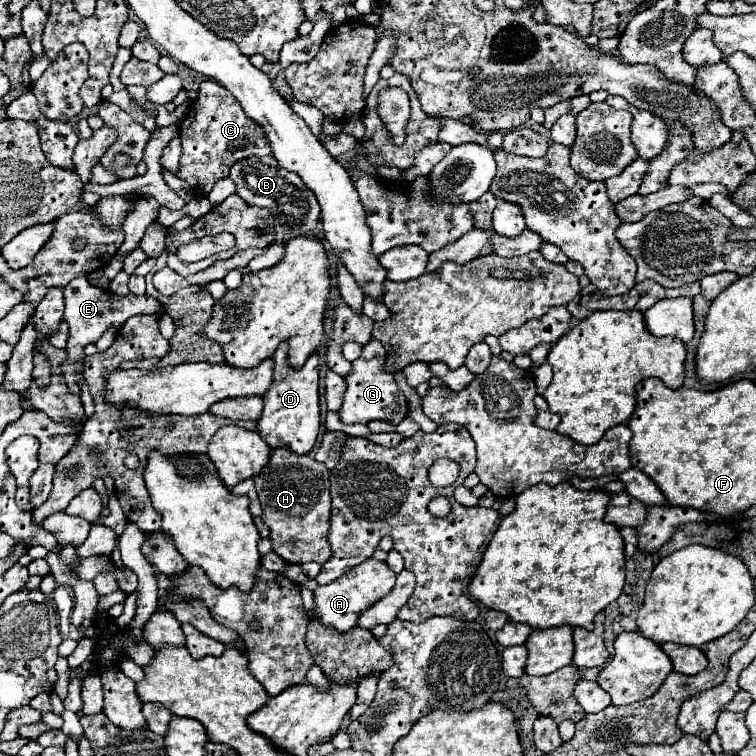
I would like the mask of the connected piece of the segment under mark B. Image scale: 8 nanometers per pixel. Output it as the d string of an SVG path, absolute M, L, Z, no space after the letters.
M250 156L246 160L238 160L232 170L230 178L236 184L238 196L250 204L250 206L260 206L268 208L274 216L276 224L276 242L286 242L298 236L312 236L316 232L316 226L320 222L320 206L316 202L314 192L310 192L304 182L300 180L298 174L292 174L284 168L278 166L274 156L258 158Z

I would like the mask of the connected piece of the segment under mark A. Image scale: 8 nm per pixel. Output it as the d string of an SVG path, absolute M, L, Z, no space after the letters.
M368 558L362 564L354 566L350 572L346 572L342 578L334 580L332 584L318 586L314 590L314 608L306 610L310 620L318 620L324 626L336 628L338 632L346 632L356 626L358 616L370 608L376 600L386 596L396 582L396 574L388 568L386 562L380 562L376 558Z

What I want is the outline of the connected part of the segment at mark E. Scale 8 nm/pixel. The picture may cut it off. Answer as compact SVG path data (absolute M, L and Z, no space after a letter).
M80 276L74 278L66 288L64 288L64 300L66 300L66 312L64 312L64 320L70 326L70 338L68 338L68 362L62 364L64 370L64 378L66 384L70 388L70 392L74 392L76 396L80 396L80 388L76 384L76 376L82 372L82 358L84 358L84 346L90 342L96 342L108 328L122 328L122 324L126 324L126 320L130 316L138 314L158 314L162 310L162 304L152 298L152 296L136 296L128 294L126 296L118 296L112 294L110 290L102 290L102 288L92 288L92 284Z

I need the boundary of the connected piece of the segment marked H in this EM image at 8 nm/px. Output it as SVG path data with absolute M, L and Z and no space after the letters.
M278 448L272 452L266 468L252 480L262 504L260 518L270 528L272 550L288 564L324 564L332 556L326 540L330 526L330 482L326 466L310 456L298 456L288 448Z

